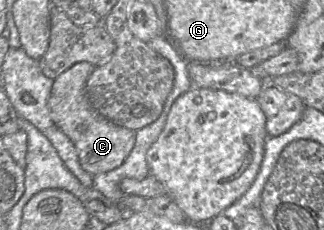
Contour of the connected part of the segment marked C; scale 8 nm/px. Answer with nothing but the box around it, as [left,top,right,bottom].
[48,62,136,176]

